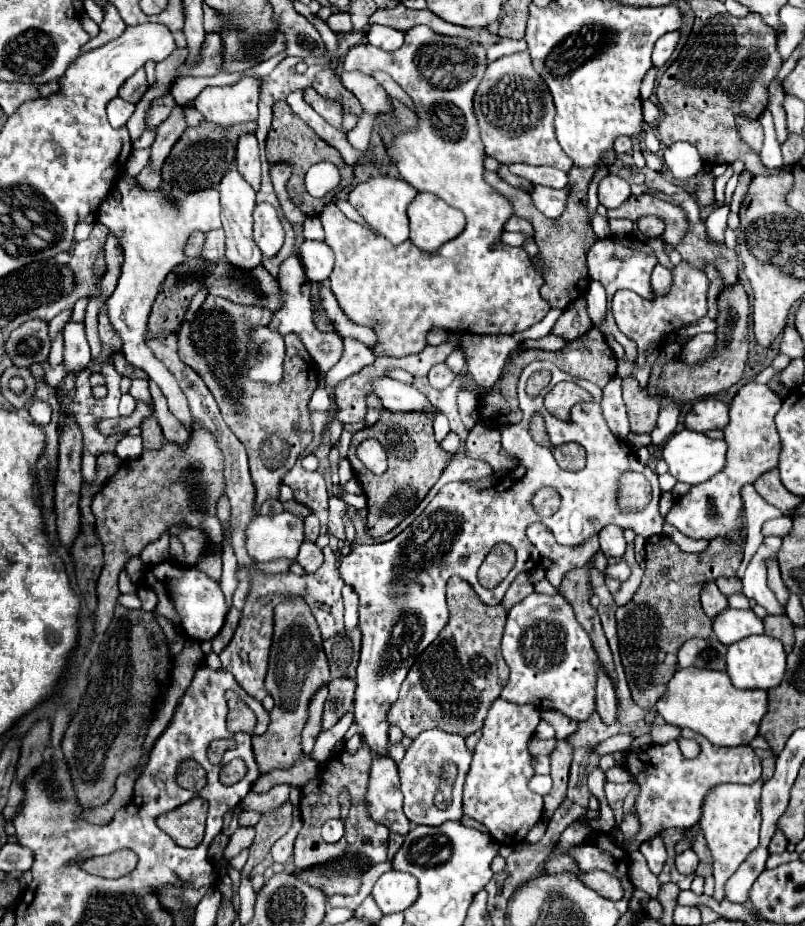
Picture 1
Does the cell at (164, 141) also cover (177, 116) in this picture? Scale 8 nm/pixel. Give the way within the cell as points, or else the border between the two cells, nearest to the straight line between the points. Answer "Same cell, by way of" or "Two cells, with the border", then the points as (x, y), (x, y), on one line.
Same cell, by way of (166, 143)

